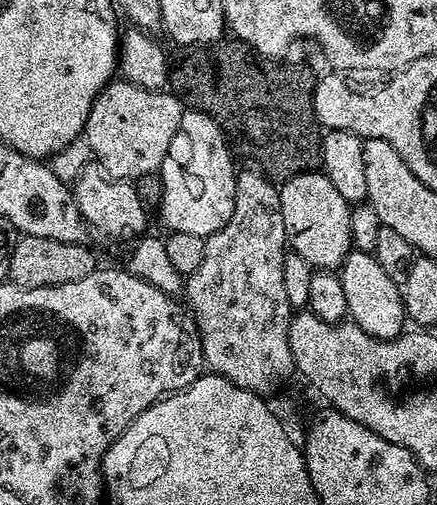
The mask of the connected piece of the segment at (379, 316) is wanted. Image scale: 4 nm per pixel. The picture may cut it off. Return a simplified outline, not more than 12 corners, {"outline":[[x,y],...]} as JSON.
{"outline":[[373,252],[341,266],[348,316],[372,338],[408,321],[402,289]]}

